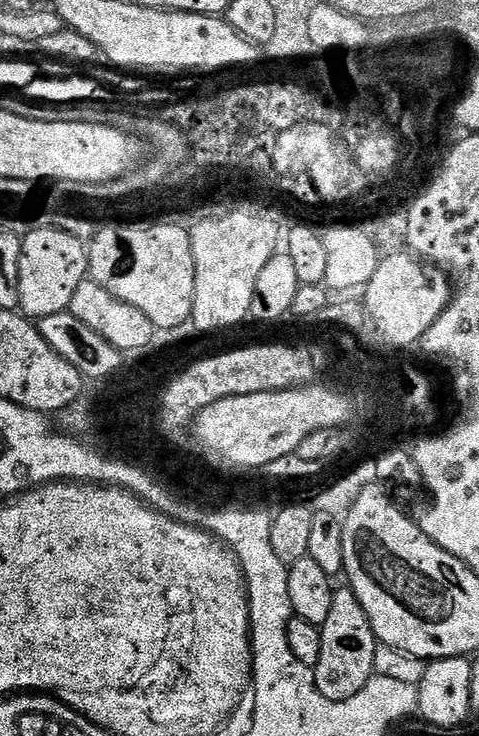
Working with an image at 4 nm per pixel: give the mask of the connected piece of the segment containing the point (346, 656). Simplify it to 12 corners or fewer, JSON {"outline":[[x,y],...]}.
{"outline":[[351,588],[333,591],[319,625],[318,690],[355,701],[378,641]]}

